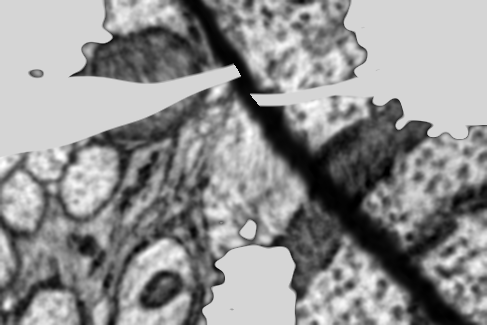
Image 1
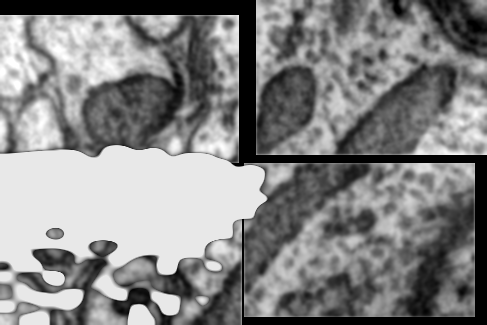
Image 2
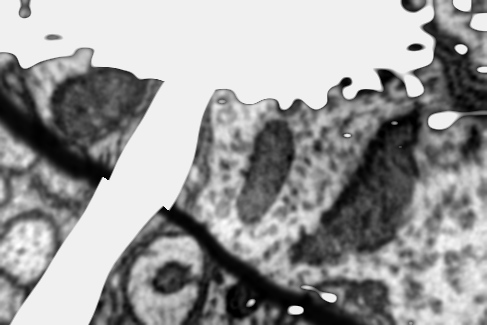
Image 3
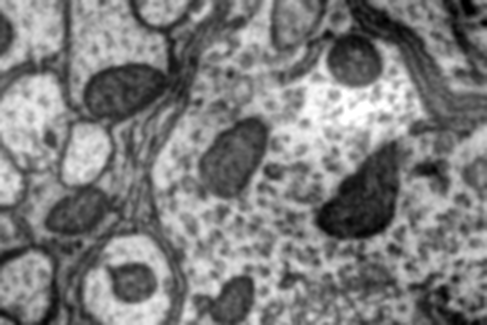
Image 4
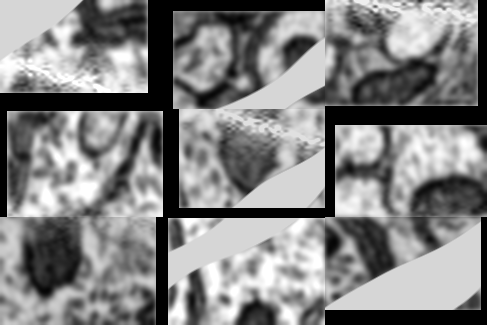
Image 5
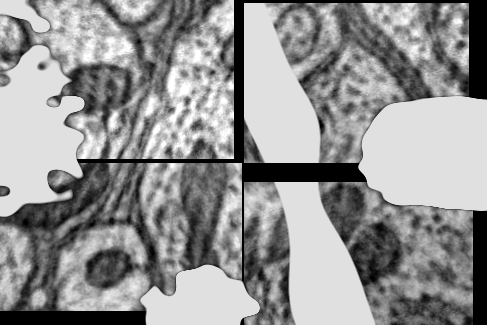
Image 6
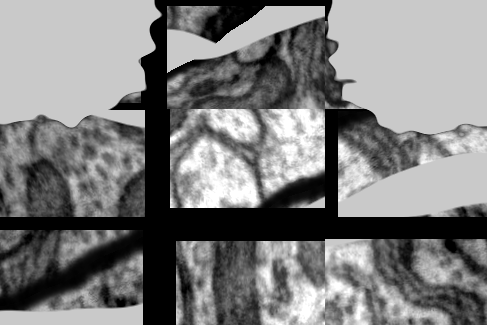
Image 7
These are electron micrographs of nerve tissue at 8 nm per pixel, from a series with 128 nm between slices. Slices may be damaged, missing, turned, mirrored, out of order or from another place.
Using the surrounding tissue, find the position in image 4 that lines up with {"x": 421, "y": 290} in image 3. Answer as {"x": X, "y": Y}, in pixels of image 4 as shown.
{"x": 421, "y": 245}

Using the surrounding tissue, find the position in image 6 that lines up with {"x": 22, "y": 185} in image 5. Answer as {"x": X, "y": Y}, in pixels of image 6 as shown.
{"x": 167, "y": 83}

